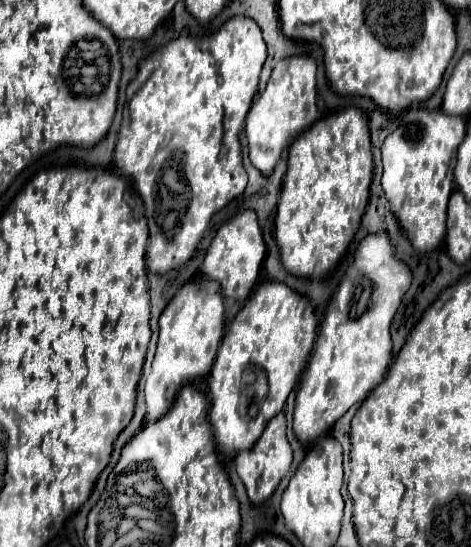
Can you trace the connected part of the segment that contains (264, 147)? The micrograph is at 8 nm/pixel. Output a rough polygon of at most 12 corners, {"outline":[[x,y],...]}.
{"outline":[[282,59],[246,115],[250,161],[272,173],[318,119],[316,59]]}

